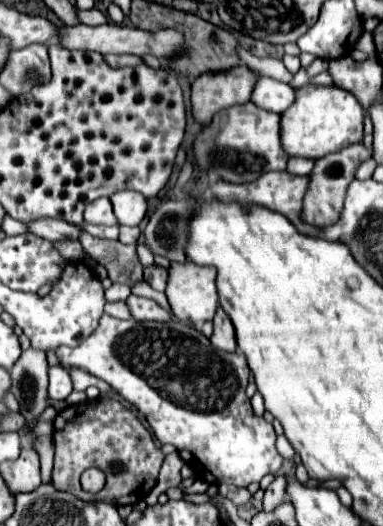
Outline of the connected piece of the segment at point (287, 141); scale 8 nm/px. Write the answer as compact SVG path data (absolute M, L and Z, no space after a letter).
M305 85L295 91L293 105L281 113L281 145L289 157L321 159L327 153L363 139L363 109L345 89L329 85Z

